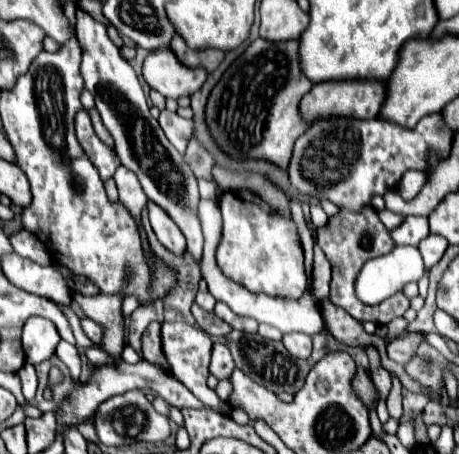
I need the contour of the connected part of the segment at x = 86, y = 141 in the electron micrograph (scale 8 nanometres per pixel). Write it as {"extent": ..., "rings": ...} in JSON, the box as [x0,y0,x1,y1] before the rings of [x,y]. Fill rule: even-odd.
{"extent":[76,110,120,180],"rings":[[[80,110],[78,112],[78,118],[76,118],[76,136],[78,136],[78,142],[82,144],[82,148],[86,150],[88,158],[94,162],[94,166],[98,168],[102,180],[108,180],[110,176],[114,176],[114,170],[120,166],[116,154],[112,152],[112,148],[108,148],[94,132],[92,128],[92,122],[86,114],[86,110]]]}

